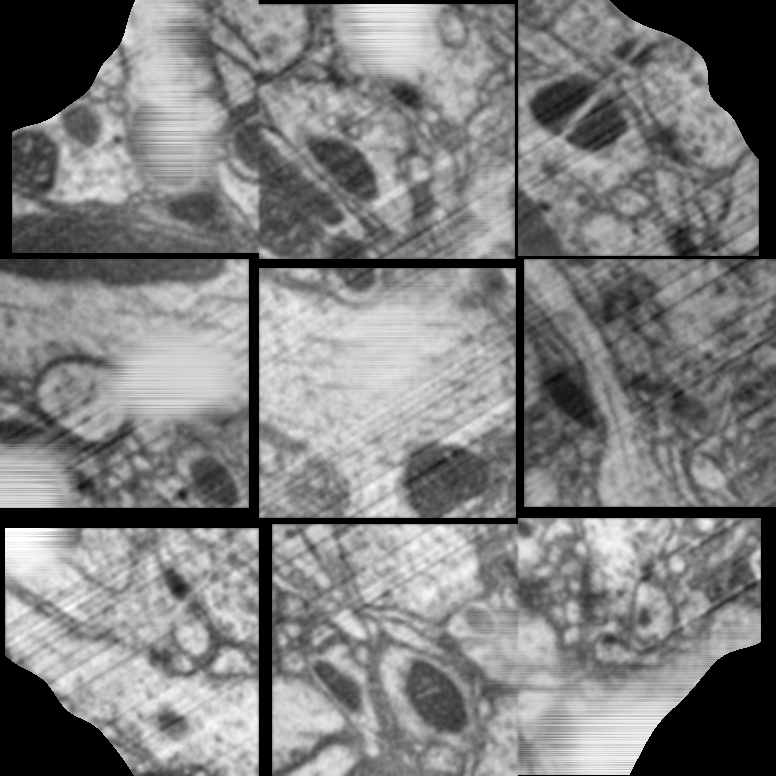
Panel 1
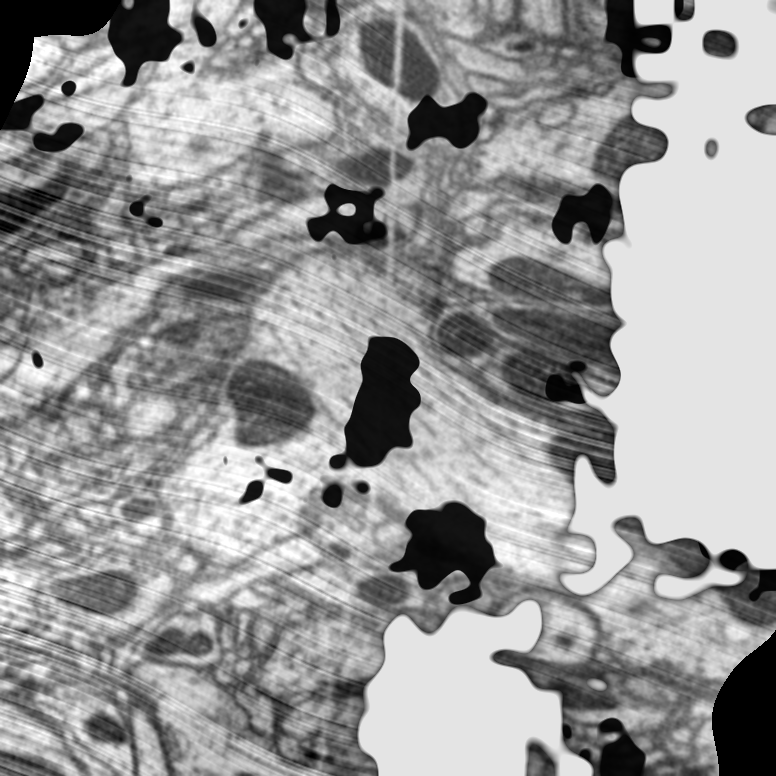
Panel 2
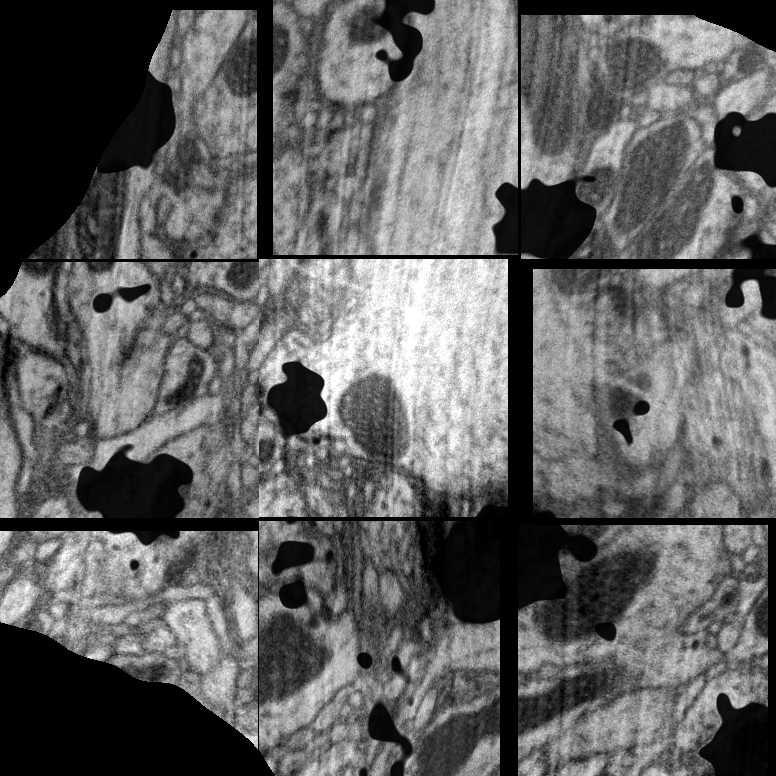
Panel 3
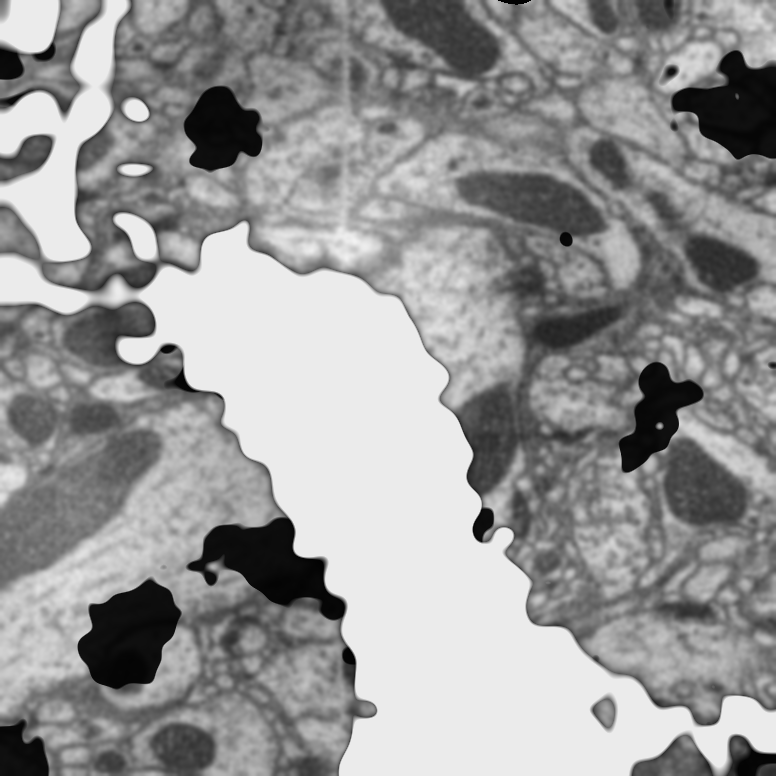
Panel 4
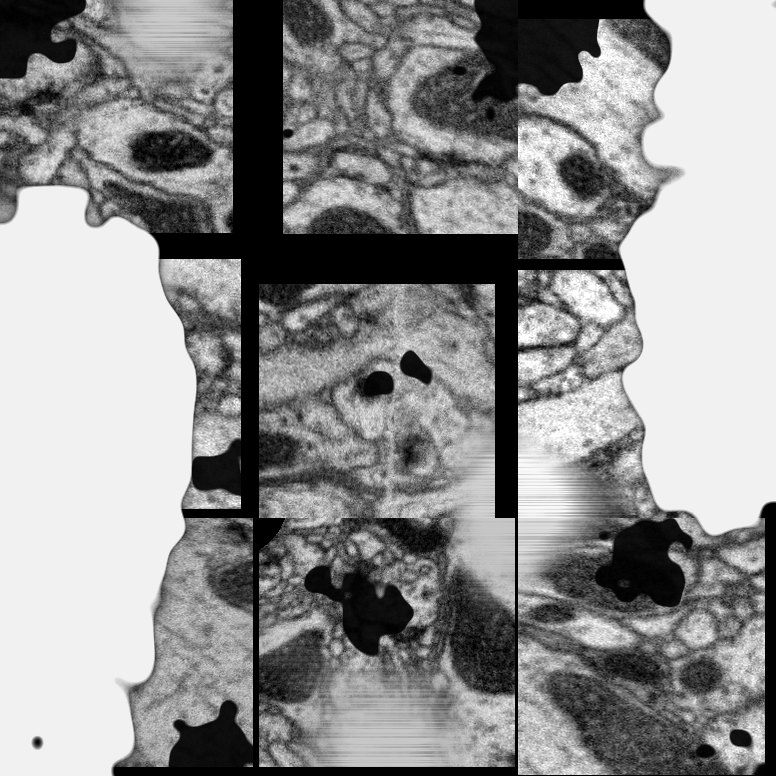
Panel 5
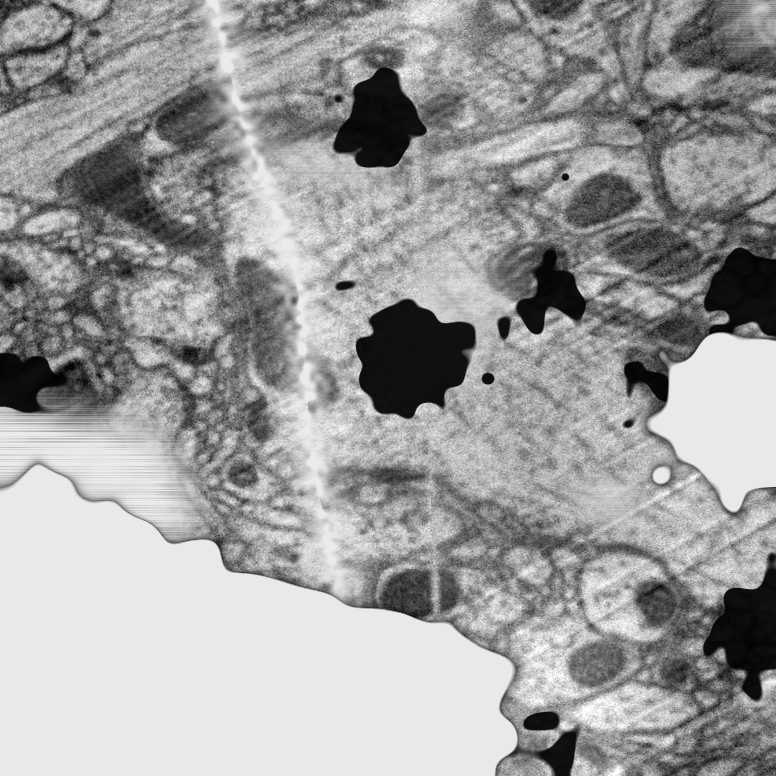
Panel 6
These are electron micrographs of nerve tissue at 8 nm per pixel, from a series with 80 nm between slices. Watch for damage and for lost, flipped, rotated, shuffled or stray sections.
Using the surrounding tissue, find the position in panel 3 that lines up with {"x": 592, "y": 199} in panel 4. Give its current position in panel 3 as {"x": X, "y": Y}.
{"x": 565, "y": 647}

